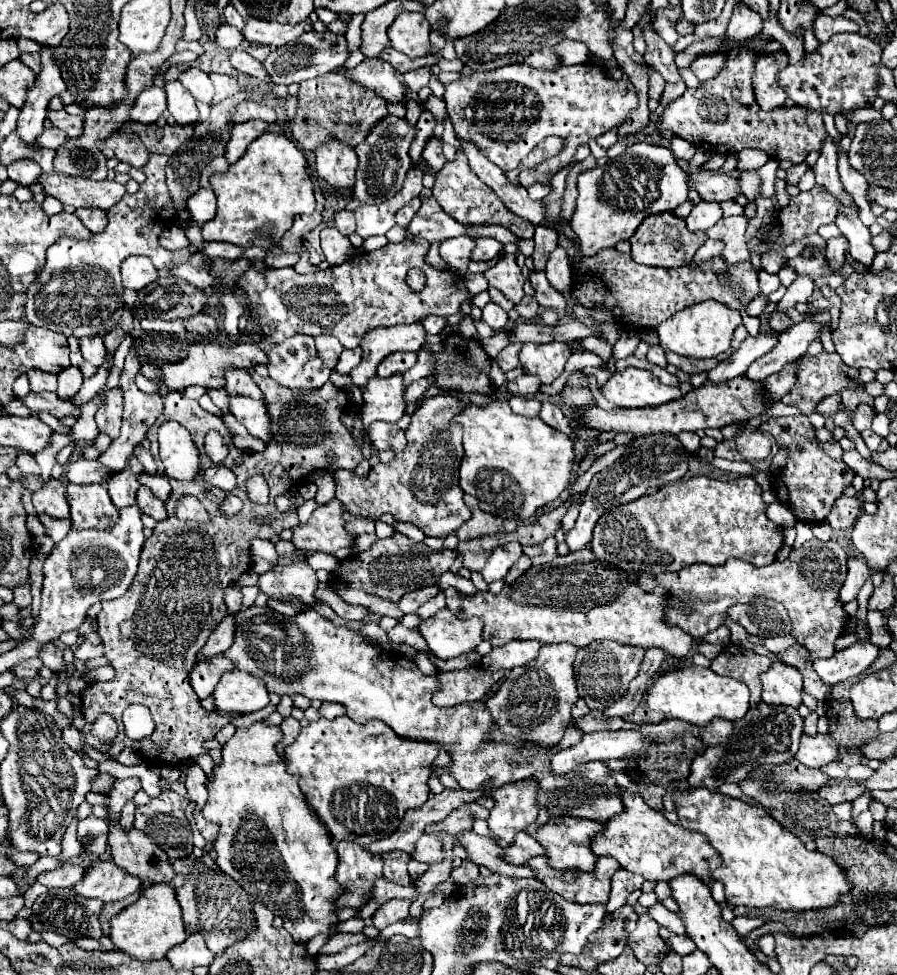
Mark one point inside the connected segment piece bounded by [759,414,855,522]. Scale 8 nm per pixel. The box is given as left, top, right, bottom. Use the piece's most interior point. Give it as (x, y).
(810, 483)

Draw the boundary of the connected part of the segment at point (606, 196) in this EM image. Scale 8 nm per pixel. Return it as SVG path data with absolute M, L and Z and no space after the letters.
M647 142L629 144L621 156L609 160L605 166L579 174L579 198L571 228L579 236L581 254L593 256L603 248L613 248L617 242L629 240L647 216L671 212L685 200L685 170L677 164L673 152Z

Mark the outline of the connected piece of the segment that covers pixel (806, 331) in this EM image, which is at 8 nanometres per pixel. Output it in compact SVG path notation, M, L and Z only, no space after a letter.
M799 322L795 324L791 330L787 330L785 334L779 336L777 346L773 346L773 350L769 350L769 354L757 358L757 362L753 362L745 376L753 382L765 380L769 374L779 372L785 364L797 360L799 356L803 356L807 352L807 346L813 338L817 338L821 334L821 326L817 322Z

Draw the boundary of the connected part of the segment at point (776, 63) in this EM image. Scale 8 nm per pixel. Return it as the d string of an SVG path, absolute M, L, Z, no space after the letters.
M777 50L771 54L757 54L755 74L753 74L753 92L757 92L755 100L761 106L761 110L769 112L773 108L783 106L783 102L787 100L787 94L781 92L781 88L775 82L777 72L787 64L789 64L789 56L785 50Z

